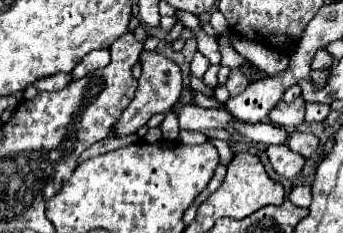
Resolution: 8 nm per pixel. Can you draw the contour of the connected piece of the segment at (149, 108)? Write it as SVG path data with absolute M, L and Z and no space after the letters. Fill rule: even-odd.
M143 51L141 53L141 63L143 63L143 73L139 77L139 87L135 91L135 99L131 101L127 111L123 111L123 115L119 119L119 127L115 127L119 137L135 133L155 113L167 113L177 103L179 93L183 89L183 75L181 75L181 69L179 69L179 65L175 61L171 61L165 55L155 53L155 51L149 51L149 53Z

